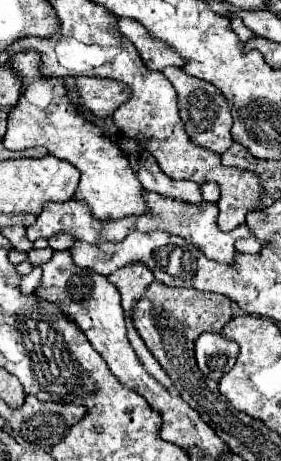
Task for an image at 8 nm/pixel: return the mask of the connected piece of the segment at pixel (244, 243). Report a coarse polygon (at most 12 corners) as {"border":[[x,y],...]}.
{"border":[[259,238],[239,240],[235,248],[241,254],[259,254]]}

